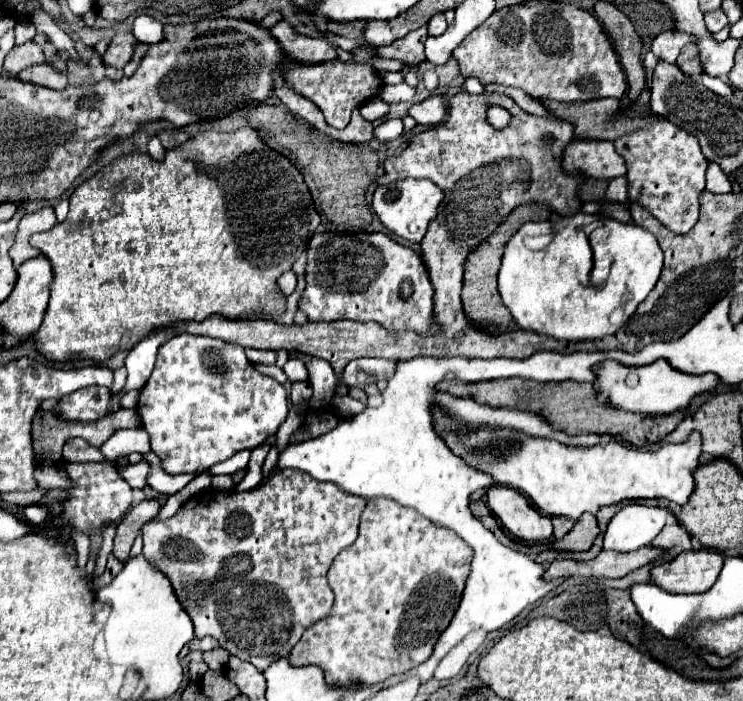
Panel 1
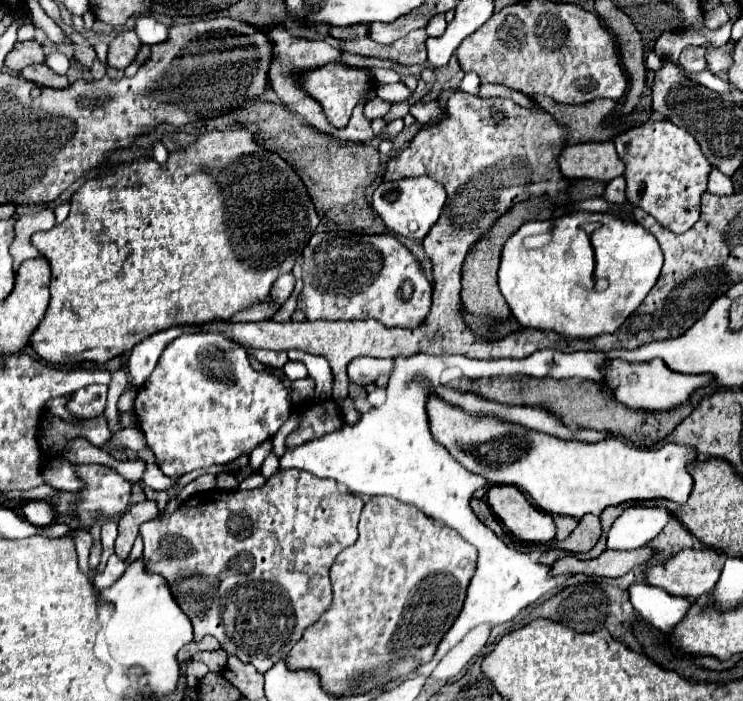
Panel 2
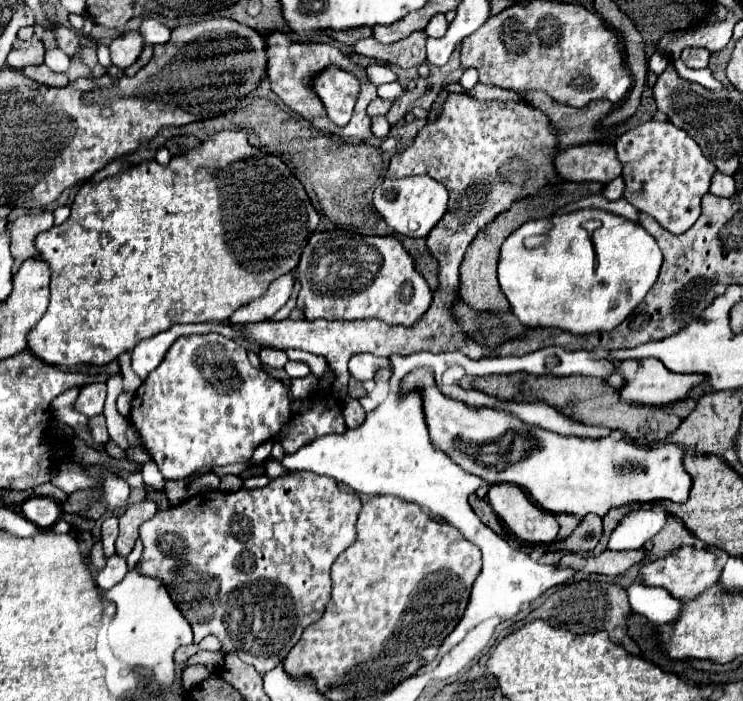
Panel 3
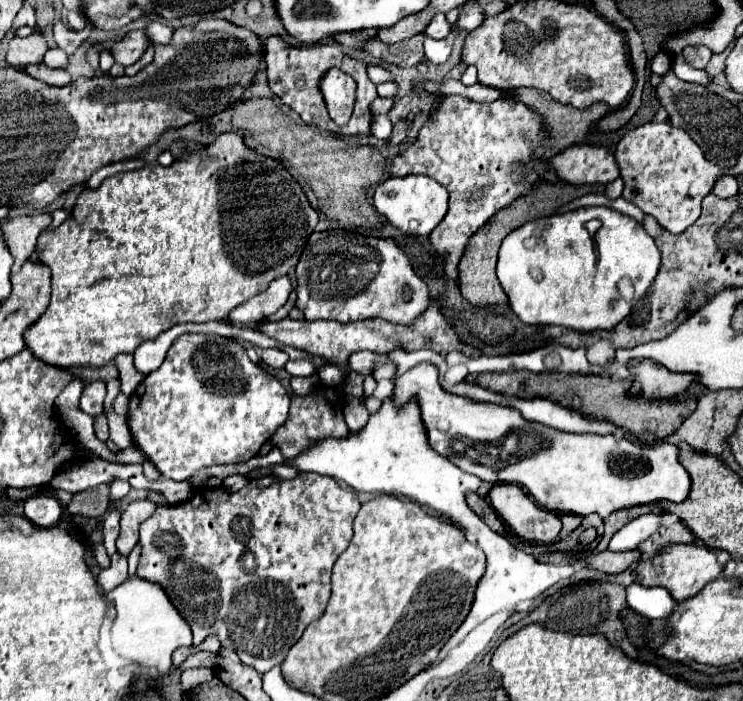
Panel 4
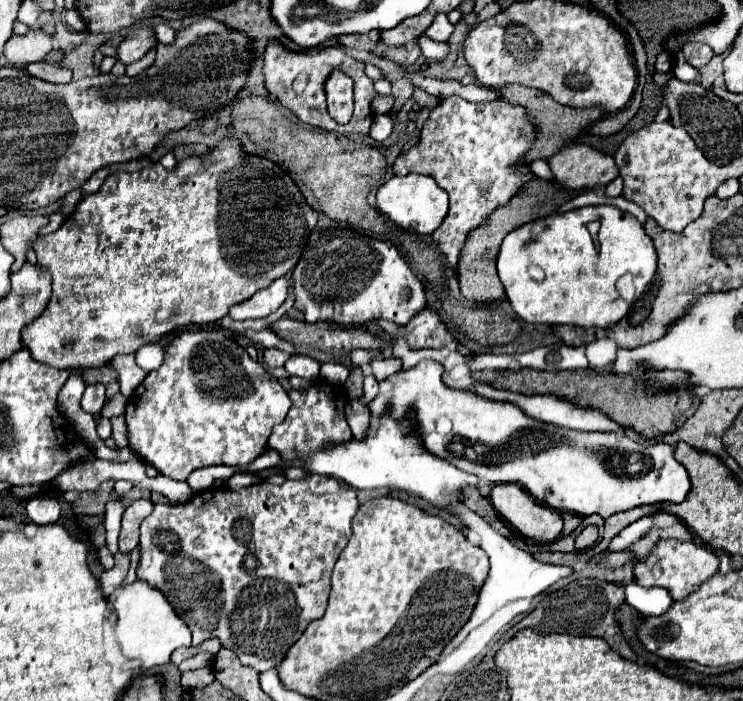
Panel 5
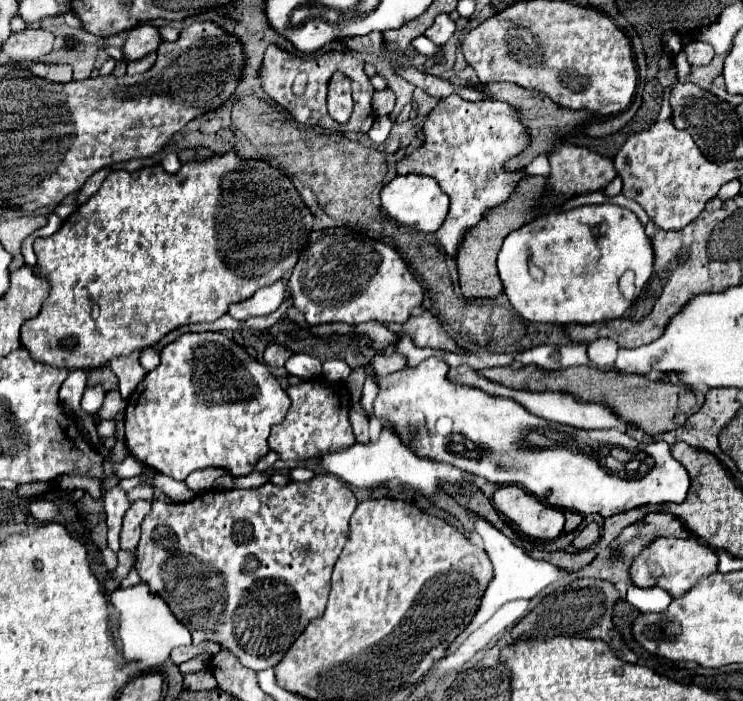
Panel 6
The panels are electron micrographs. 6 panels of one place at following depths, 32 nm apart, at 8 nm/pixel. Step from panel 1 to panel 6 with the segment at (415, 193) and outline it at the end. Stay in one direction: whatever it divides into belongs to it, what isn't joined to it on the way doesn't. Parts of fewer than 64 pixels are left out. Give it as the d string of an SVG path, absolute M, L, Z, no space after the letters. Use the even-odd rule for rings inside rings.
M408 174L408 176L396 176L388 186L384 186L382 194L382 208L400 224L404 226L416 226L420 232L436 232L446 214L448 214L448 194L442 192L442 188L432 180L430 176L420 176L420 174Z

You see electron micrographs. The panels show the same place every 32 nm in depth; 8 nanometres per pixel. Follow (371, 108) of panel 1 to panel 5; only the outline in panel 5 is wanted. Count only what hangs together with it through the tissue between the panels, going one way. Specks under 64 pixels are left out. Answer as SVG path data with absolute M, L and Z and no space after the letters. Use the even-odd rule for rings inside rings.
M376 94L376 98L372 100L372 110L376 114L388 114L392 110L392 104L394 104L394 96L392 94L388 94L388 96Z

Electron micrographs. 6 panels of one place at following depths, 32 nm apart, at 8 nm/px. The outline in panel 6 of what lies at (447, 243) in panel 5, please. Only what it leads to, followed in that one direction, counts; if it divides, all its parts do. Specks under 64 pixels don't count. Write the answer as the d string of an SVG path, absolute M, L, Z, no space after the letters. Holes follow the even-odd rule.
M458 94L442 98L422 128L426 142L398 164L398 174L432 176L450 196L450 212L436 238L448 256L456 256L464 232L478 224L488 208L508 200L520 178L526 176L524 170L506 172L502 166L528 146L528 130L506 102L470 102Z

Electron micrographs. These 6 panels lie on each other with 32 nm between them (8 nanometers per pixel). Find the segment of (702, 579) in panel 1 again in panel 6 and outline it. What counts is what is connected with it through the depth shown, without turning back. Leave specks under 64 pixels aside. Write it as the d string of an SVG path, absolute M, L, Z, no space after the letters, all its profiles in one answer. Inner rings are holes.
M660 536L656 540L652 540L640 552L640 556L634 558L634 562L630 566L630 578L638 588L660 586L668 594L678 598L684 592L688 592L688 588L692 588L698 578L708 576L716 570L718 570L718 554L710 546L706 546L694 538L678 540L678 538L662 538Z

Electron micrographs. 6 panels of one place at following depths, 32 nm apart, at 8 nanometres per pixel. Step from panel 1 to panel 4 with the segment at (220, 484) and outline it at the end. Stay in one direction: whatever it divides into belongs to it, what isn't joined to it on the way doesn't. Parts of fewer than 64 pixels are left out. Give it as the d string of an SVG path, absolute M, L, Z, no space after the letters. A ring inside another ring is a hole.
M232 475L222 481L222 488L230 492L237 492L249 482L249 478L244 475Z

